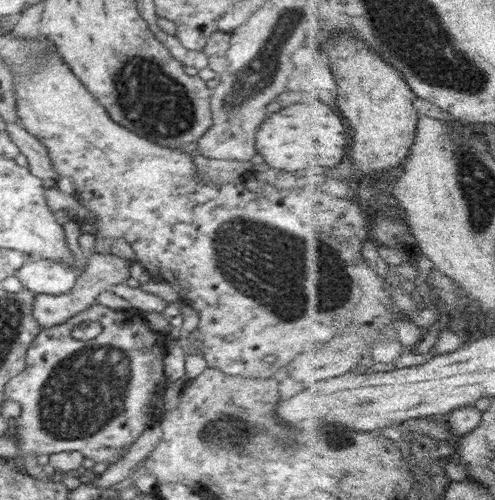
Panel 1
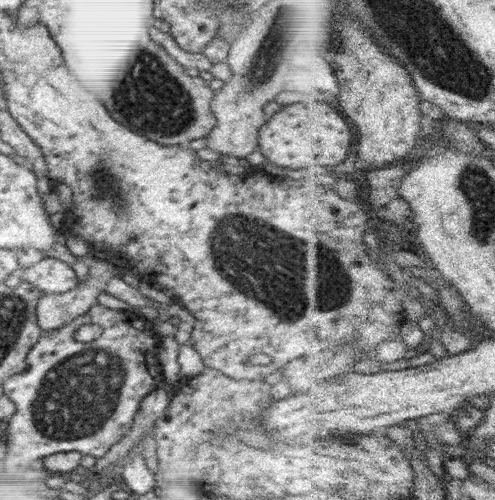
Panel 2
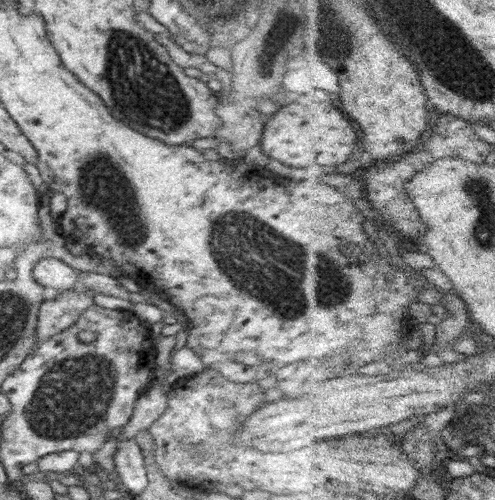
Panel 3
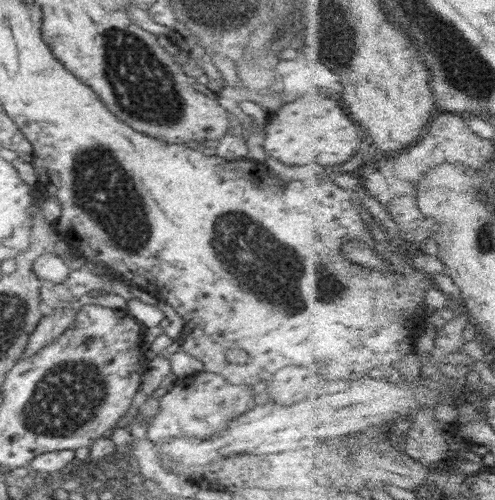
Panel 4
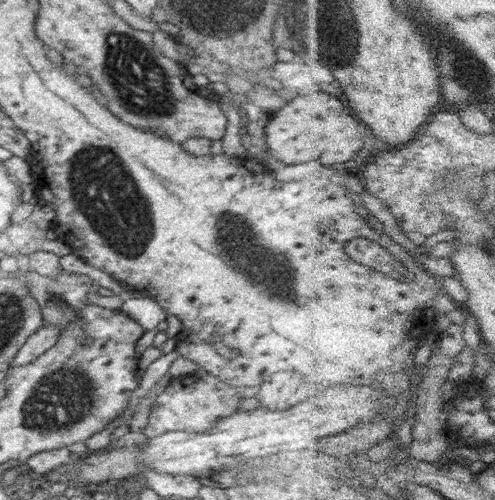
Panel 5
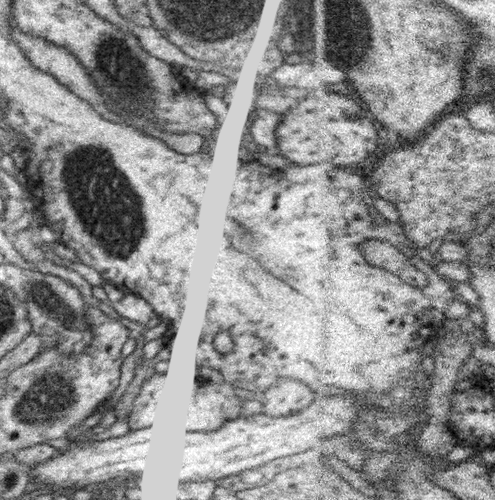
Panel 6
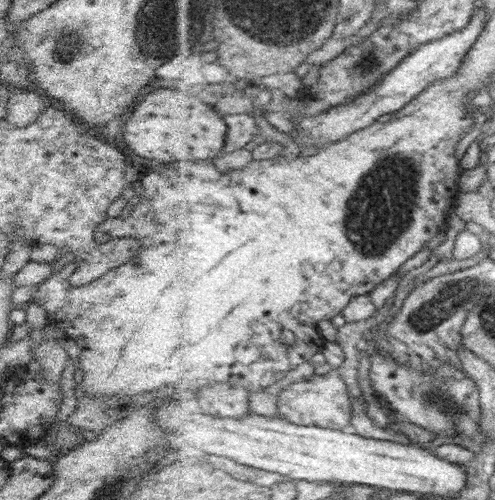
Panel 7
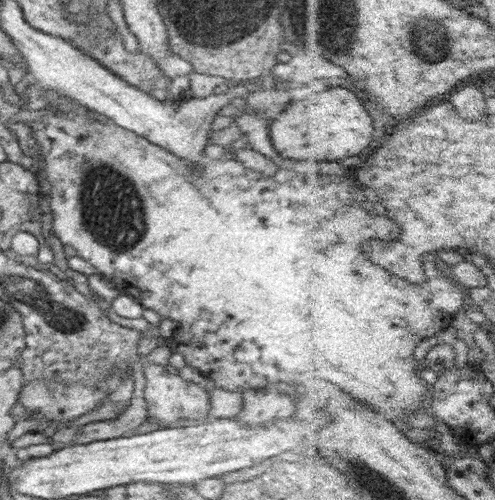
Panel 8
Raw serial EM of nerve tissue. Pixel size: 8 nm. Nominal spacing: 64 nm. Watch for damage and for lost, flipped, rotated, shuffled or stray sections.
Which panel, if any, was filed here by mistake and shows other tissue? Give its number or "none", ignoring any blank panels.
none

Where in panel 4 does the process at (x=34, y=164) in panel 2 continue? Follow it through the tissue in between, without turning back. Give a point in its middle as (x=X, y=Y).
(x=4, y=132)

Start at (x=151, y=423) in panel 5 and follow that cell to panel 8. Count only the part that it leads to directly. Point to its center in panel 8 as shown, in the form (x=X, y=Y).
(x=170, y=399)

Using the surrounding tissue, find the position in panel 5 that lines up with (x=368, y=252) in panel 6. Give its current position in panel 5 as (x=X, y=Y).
(x=357, y=250)

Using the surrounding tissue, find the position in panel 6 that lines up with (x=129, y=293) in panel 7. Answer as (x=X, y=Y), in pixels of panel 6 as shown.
(x=376, y=295)

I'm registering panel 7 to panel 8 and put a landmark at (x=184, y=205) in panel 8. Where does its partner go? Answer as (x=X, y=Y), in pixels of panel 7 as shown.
(x=310, y=205)

